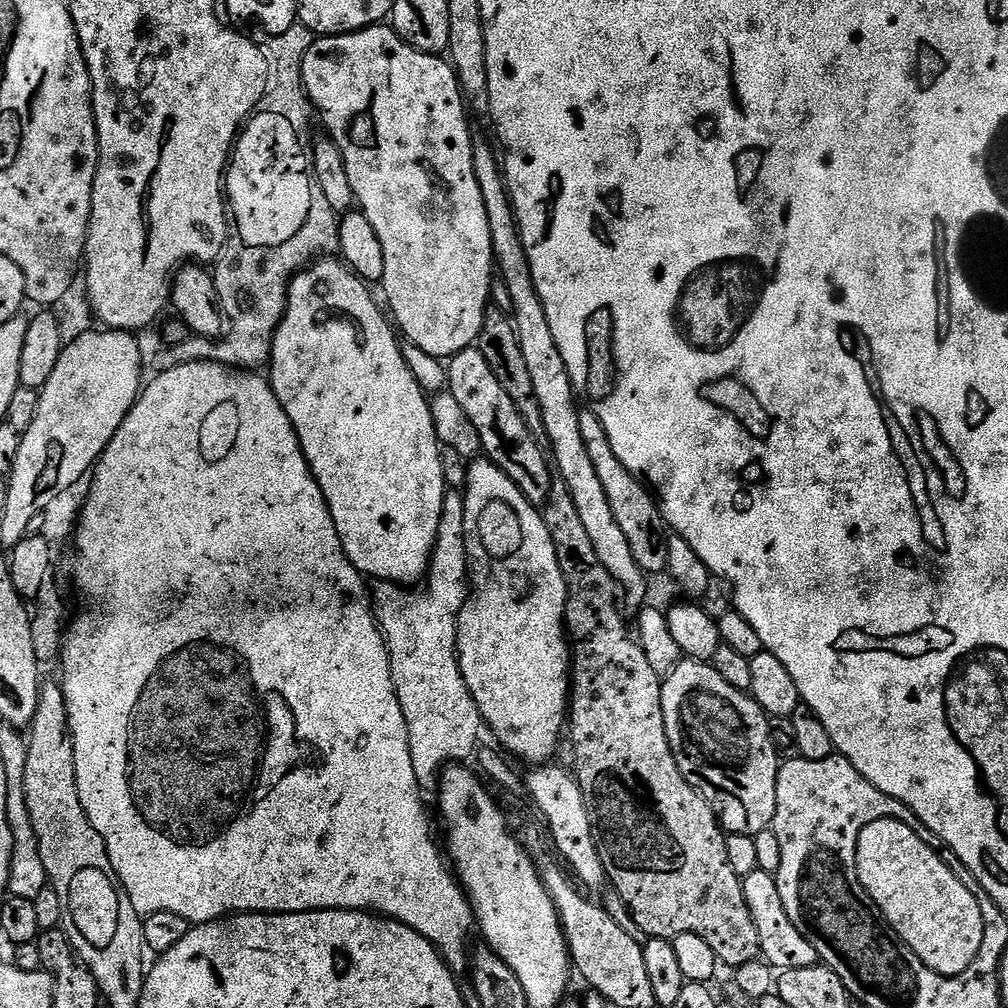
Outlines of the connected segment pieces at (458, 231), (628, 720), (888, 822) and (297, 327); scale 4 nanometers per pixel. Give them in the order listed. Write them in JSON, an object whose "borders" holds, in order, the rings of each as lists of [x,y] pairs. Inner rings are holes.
{"borders":[[[[373,26],[363,28],[360,32],[344,32],[340,36],[321,36],[313,39],[304,59],[304,89],[308,92],[313,109],[318,116],[320,112],[321,118],[324,119],[324,124],[328,127],[327,135],[344,155],[346,173],[349,175],[359,211],[363,212],[370,226],[374,226],[378,242],[382,242],[382,254],[386,254],[382,289],[384,288],[384,296],[388,299],[386,308],[395,327],[407,343],[418,346],[418,350],[426,350],[426,354],[437,358],[451,358],[462,350],[473,347],[482,330],[484,313],[490,307],[488,295],[492,292],[492,276],[494,280],[494,257],[490,242],[490,222],[486,222],[486,206],[482,203],[482,190],[478,190],[478,178],[474,178],[474,133],[468,129],[466,97],[460,91],[460,83],[451,63],[443,55],[411,48],[391,26]]],[[[559,478],[553,479],[552,488],[548,491],[548,497],[542,506],[542,515],[546,522],[546,530],[550,530],[550,538],[554,542],[554,554],[558,554],[558,566],[562,570],[562,578],[568,587],[564,626],[570,641],[570,732],[572,728],[572,752],[576,755],[574,775],[580,784],[586,810],[590,814],[590,826],[594,830],[598,858],[602,858],[602,866],[608,875],[608,884],[620,895],[621,902],[628,907],[633,922],[645,932],[645,937],[672,941],[678,934],[698,934],[698,938],[702,938],[710,945],[710,950],[714,950],[717,961],[723,967],[725,964],[729,970],[741,968],[746,962],[760,956],[758,930],[754,926],[754,918],[750,918],[750,906],[746,906],[744,881],[741,876],[734,874],[730,866],[730,858],[726,858],[726,833],[721,828],[720,821],[716,819],[714,810],[706,802],[706,798],[702,798],[702,794],[698,794],[698,790],[694,790],[694,786],[690,786],[686,778],[682,778],[682,770],[678,770],[678,762],[674,762],[674,754],[666,738],[666,722],[662,714],[662,690],[660,689],[662,677],[654,674],[650,661],[640,648],[637,637],[630,631],[629,621],[628,624],[624,621],[621,590],[614,582],[614,578],[610,578],[610,570],[606,570],[598,554],[594,554],[594,546],[591,545],[582,518],[579,517],[578,510],[574,506],[574,498],[570,498],[570,490],[566,490],[566,482],[562,482]]],[[[879,819],[872,822],[859,835],[856,847],[856,873],[876,908],[928,969],[943,976],[954,977],[974,962],[985,937],[985,918],[981,907],[975,901],[974,894],[962,885],[960,876],[954,874],[942,862],[937,849],[926,846],[919,832],[894,819]]],[[[320,258],[309,264],[304,271],[297,272],[288,288],[288,304],[284,316],[273,335],[270,383],[278,402],[282,402],[298,434],[302,454],[326,498],[330,514],[334,518],[334,526],[338,530],[338,538],[342,538],[342,546],[348,555],[348,561],[361,574],[373,581],[389,580],[401,586],[412,586],[423,581],[428,564],[432,561],[432,552],[436,548],[438,522],[442,518],[442,502],[446,491],[444,464],[440,461],[442,445],[436,438],[429,397],[422,390],[422,386],[414,382],[414,374],[410,374],[410,366],[406,366],[404,349],[398,339],[397,329],[386,315],[385,309],[381,305],[381,309],[376,305],[371,291],[373,292],[373,289],[359,276],[355,276],[351,268],[340,258]]]]}

